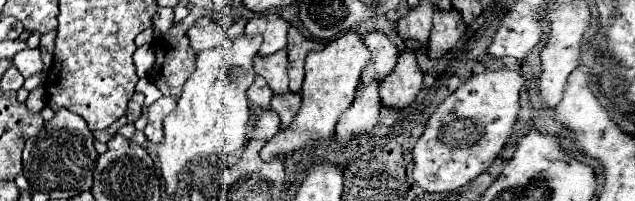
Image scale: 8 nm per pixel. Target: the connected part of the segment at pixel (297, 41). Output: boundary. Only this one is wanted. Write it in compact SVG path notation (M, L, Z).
M290 24L288 28L288 76L290 76L290 90L298 92L304 82L304 58L312 50L322 50L324 44L316 40L308 40L298 26Z

